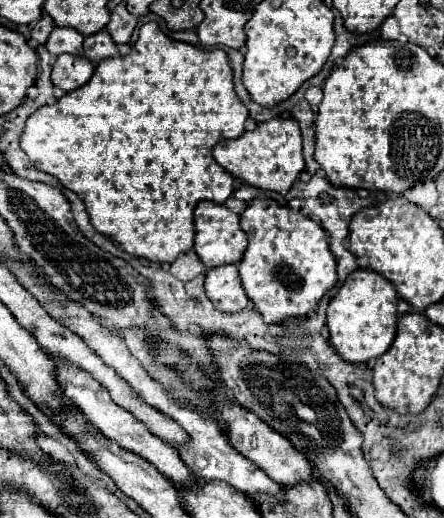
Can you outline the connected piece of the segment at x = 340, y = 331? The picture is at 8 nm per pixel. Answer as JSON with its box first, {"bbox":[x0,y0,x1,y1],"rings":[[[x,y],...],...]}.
{"bbox":[327,269,397,363],"rings":[[[355,269],[343,287],[329,301],[327,329],[335,351],[349,363],[367,363],[383,355],[395,337],[397,323],[397,291],[393,285],[371,269]]]}

